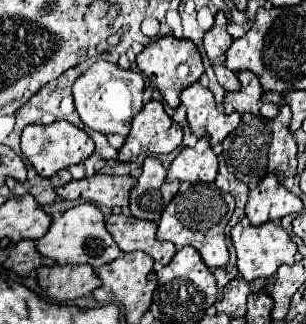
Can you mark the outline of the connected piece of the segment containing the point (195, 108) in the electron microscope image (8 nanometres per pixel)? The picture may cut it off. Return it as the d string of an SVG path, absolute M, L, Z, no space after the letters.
M195 82L181 92L181 102L187 106L187 122L197 138L207 138L213 146L223 142L225 136L237 128L239 114L223 114L217 110L209 88Z

